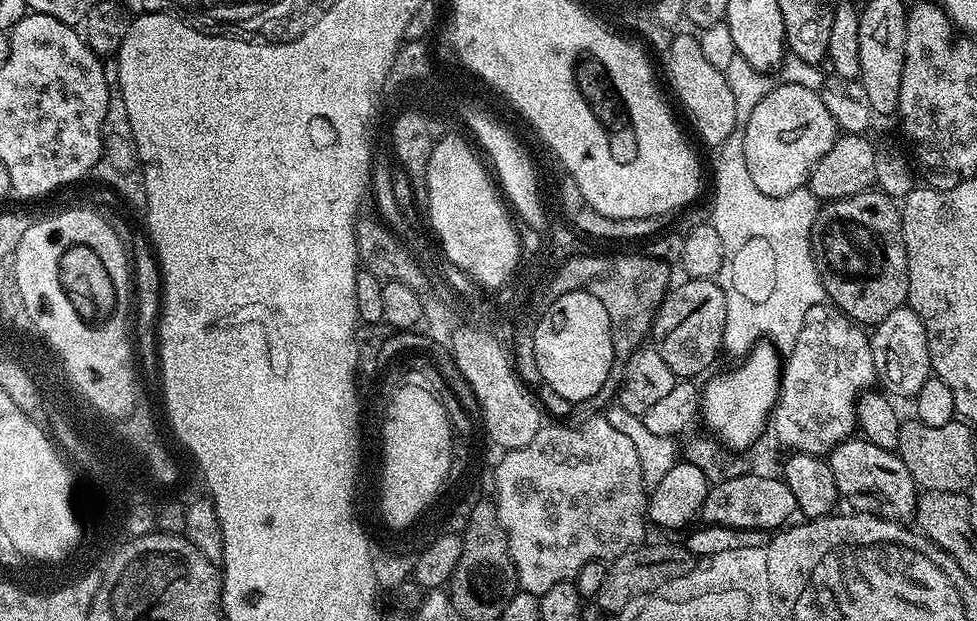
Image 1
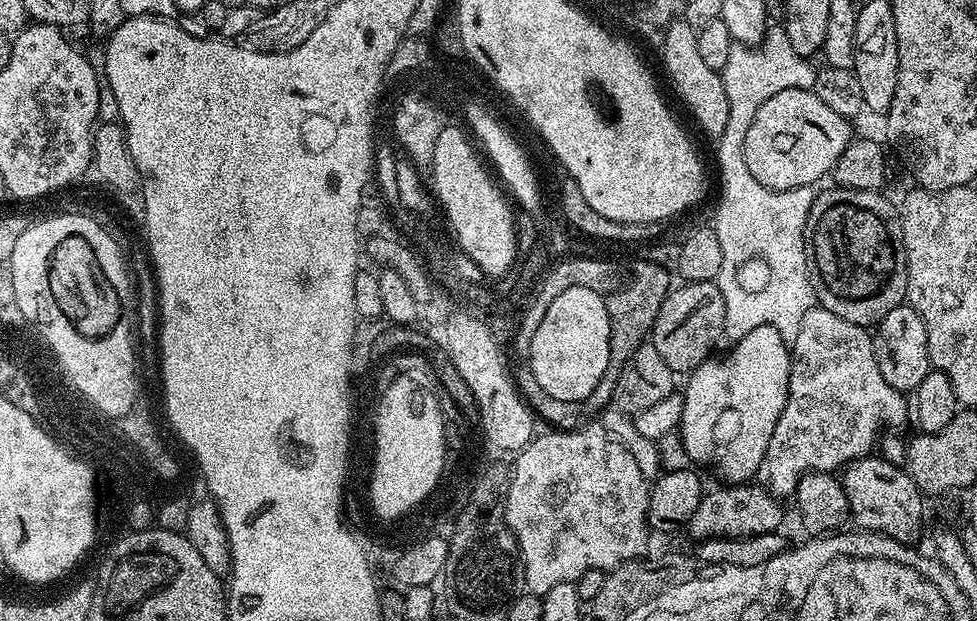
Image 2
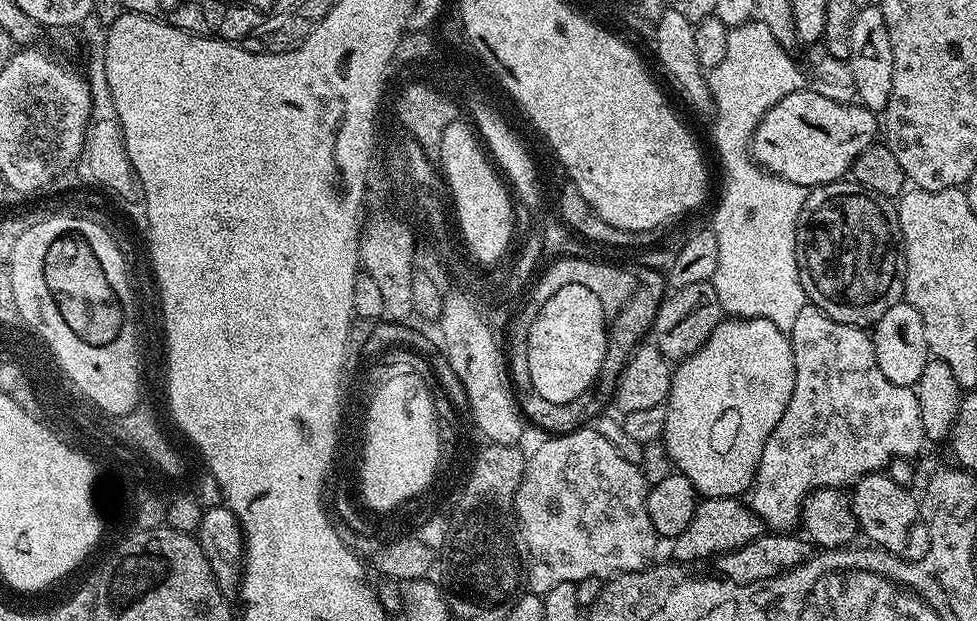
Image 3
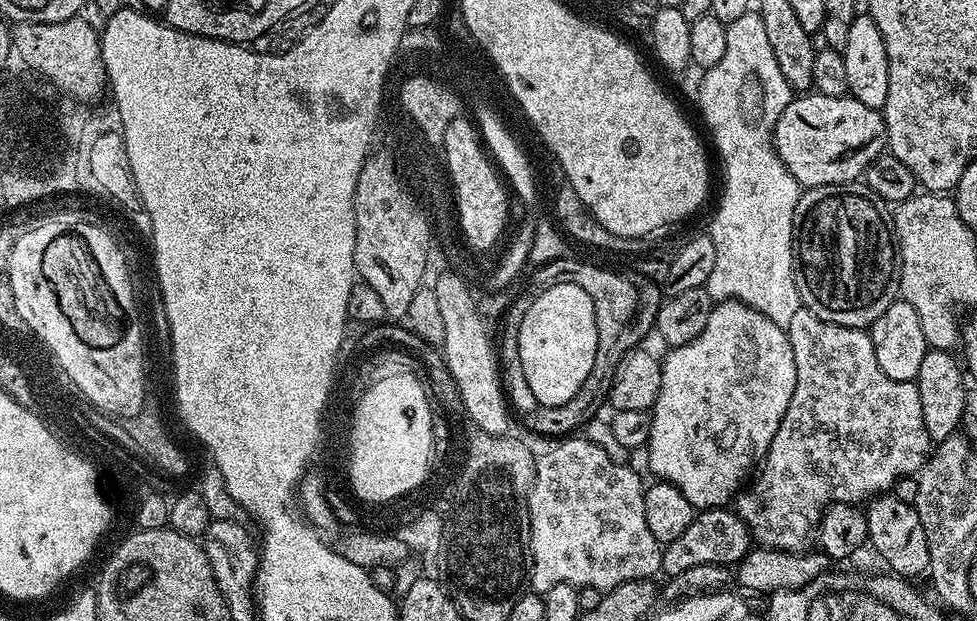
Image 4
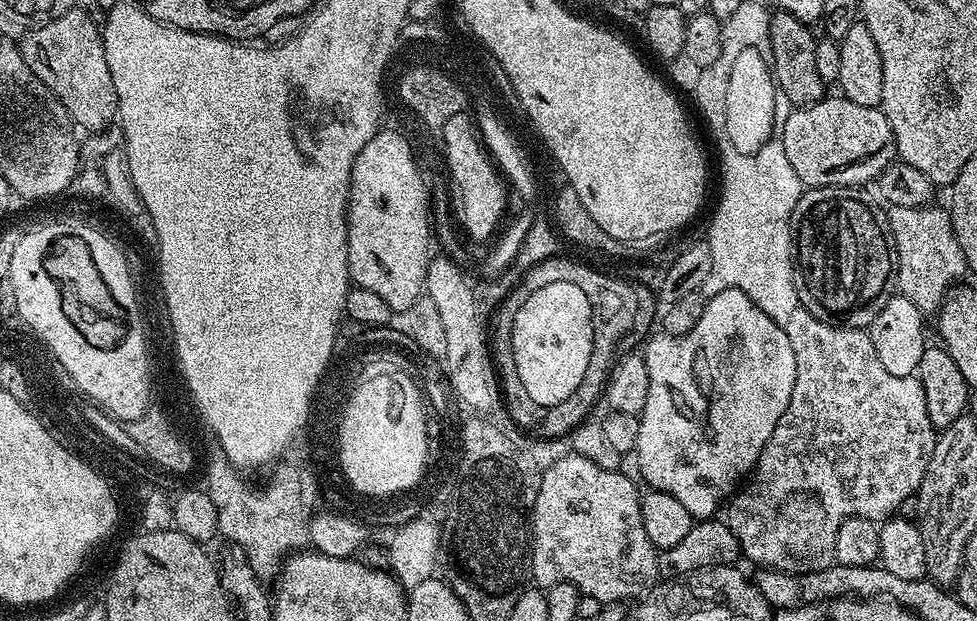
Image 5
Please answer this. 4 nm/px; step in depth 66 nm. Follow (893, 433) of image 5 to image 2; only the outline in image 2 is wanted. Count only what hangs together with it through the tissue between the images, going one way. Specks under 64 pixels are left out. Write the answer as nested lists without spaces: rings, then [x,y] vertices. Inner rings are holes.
[[[813,306],[806,310],[798,326],[798,334],[790,341],[790,351],[792,369],[788,379],[786,406],[778,418],[778,426],[774,426],[766,457],[766,484],[776,498],[791,497],[798,482],[808,472],[832,474],[853,460],[861,460],[877,447],[885,430],[900,430],[910,420],[909,397],[890,386],[890,382],[882,378],[882,370],[878,370],[869,329],[846,322],[846,318],[830,314],[830,310]]]

